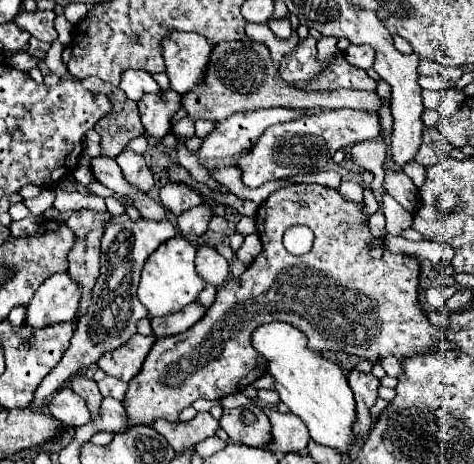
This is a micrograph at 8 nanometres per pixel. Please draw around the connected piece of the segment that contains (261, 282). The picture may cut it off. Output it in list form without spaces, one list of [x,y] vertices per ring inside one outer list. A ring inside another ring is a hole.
[[[286,185],[274,191],[274,195],[270,195],[256,211],[256,227],[262,241],[262,251],[258,257],[240,277],[230,277],[218,289],[214,305],[192,329],[188,329],[188,333],[156,339],[142,365],[142,371],[128,383],[130,387],[126,399],[122,401],[128,413],[128,425],[152,425],[156,419],[176,423],[180,411],[192,405],[196,399],[220,401],[222,397],[242,391],[254,383],[266,373],[266,359],[252,347],[250,335],[258,325],[270,321],[286,321],[302,329],[308,335],[308,347],[316,353],[344,351],[372,361],[372,365],[390,355],[402,361],[414,355],[444,351],[444,331],[428,323],[422,305],[418,303],[418,259],[392,253],[384,245],[382,259],[372,259],[370,249],[376,241],[368,229],[368,217],[362,213],[362,209],[364,203],[348,201],[340,197],[336,189],[322,185]],[[292,225],[306,225],[314,231],[316,239],[310,253],[294,257],[284,249],[282,235]]]

